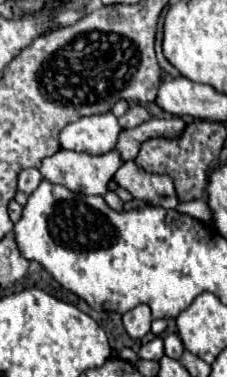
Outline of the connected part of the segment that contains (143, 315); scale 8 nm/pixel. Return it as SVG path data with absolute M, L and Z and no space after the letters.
M139 304L133 310L129 310L129 312L123 314L123 326L125 326L127 334L133 340L143 338L151 330L151 322L153 322L151 310L147 306L143 306L143 304Z

